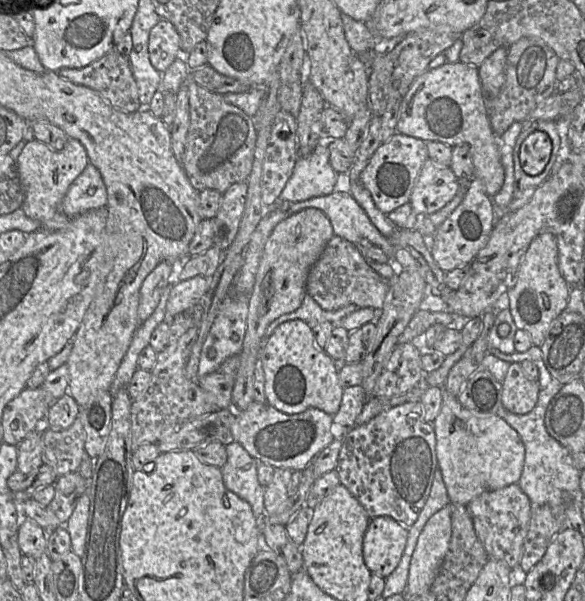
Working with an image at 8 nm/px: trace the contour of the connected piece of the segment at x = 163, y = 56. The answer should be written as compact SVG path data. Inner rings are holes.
M161 19L151 29L148 51L152 66L160 73L164 73L176 58L185 58L188 54L182 53L180 35L166 19Z

